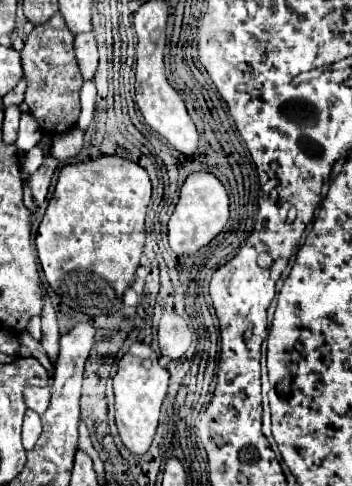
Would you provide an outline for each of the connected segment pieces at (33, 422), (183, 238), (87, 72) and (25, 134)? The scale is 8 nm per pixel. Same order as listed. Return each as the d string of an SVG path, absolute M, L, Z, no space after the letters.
M26 410L24 416L24 424L22 424L22 444L26 450L32 450L38 436L42 432L42 424L40 424L40 416L32 410Z
M192 172L180 190L180 200L168 220L168 242L176 254L194 254L220 234L228 220L228 194L222 182L210 172Z
M82 32L74 38L74 50L84 78L92 78L98 68L98 42L94 32Z
M22 112L22 116L20 116L18 140L16 140L16 148L18 148L18 152L28 152L30 148L34 148L34 146L38 144L40 138L42 138L42 132L40 132L36 120L32 118L32 114Z

